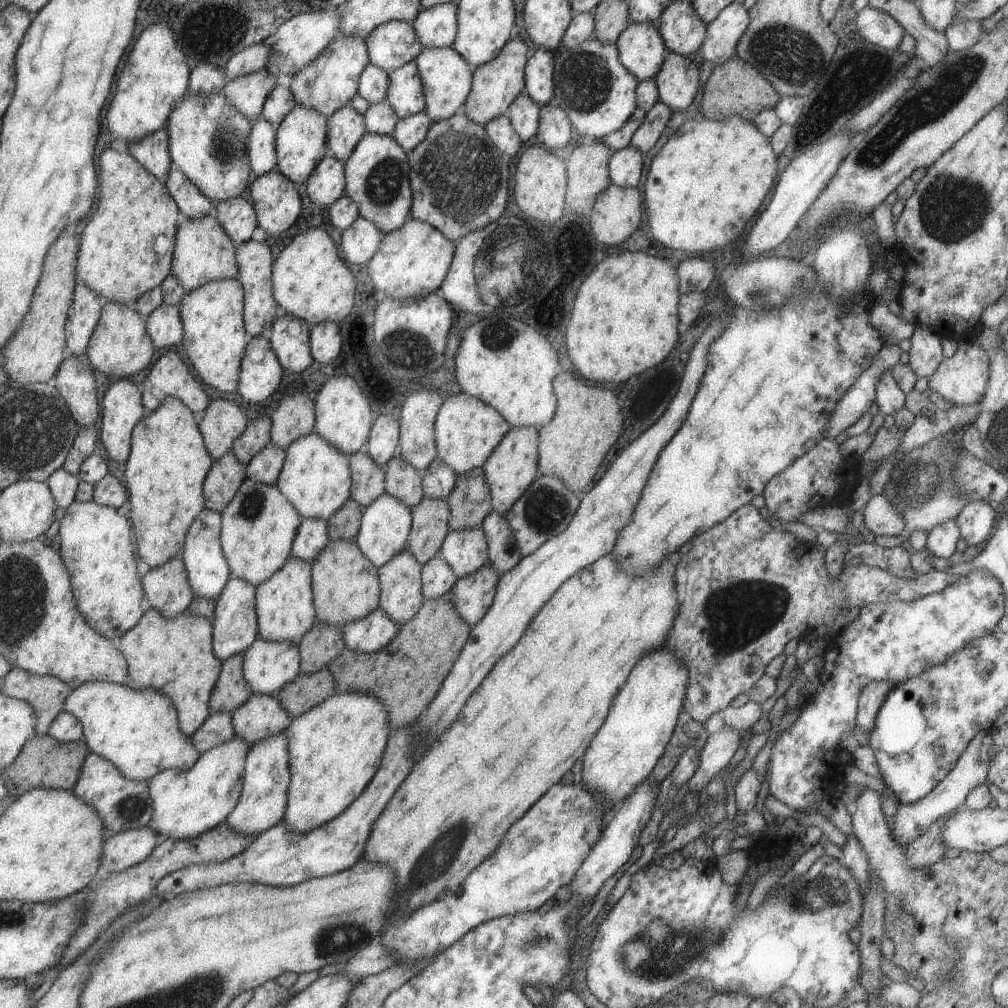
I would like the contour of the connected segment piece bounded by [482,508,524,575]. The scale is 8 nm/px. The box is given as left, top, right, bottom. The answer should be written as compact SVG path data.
M492 509L483 520L482 528L485 530L489 546L489 562L501 575L514 568L522 559L518 543L506 515Z

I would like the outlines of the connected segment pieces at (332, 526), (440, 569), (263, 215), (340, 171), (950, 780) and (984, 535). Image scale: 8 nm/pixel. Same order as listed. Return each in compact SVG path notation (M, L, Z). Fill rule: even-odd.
M350 497L330 518L328 532L331 540L354 539L358 536L363 513L361 504Z
M439 553L423 564L421 583L426 599L435 599L452 590L457 581L454 571Z
M278 168L257 176L250 184L250 196L257 223L268 235L279 235L288 230L302 212L298 187Z
M330 155L314 167L306 180L309 197L326 208L345 194L345 184L345 163Z
M980 731L962 751L954 768L923 799L911 805L901 803L895 816L894 840L902 846L908 846L920 836L937 818L964 806L968 793L978 785L989 784L987 772L990 764L990 751L993 746L994 731Z
M970 501L955 521L962 538L972 547L993 535L998 519L998 510L986 501Z

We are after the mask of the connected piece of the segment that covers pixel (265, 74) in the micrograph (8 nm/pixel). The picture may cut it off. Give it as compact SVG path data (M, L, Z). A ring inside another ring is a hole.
M266 67L256 72L229 80L222 88L224 96L247 119L260 116L268 95L278 85L278 77Z

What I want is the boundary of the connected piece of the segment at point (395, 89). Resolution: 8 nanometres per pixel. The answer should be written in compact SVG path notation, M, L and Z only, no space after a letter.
M415 60L394 69L389 79L386 99L400 119L425 110L424 85Z

